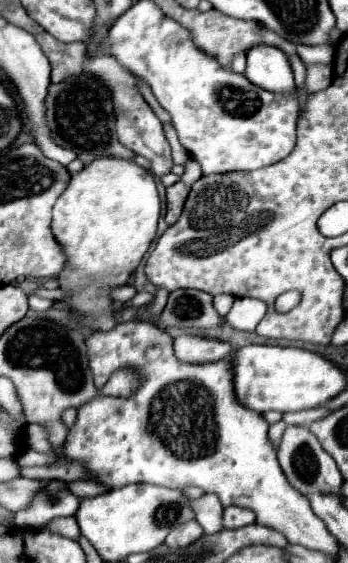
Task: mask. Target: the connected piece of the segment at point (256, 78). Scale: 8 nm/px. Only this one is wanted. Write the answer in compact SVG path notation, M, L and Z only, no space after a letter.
M255 46L255 50L247 54L245 78L255 86L261 86L263 90L271 90L275 94L291 96L295 92L289 58L273 46Z

